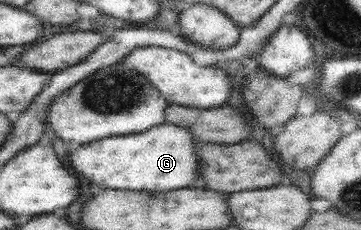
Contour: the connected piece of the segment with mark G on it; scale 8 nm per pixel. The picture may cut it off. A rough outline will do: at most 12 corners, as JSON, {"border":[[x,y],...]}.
{"border":[[162,123],[69,153],[97,189],[165,192],[198,179],[197,140]]}

